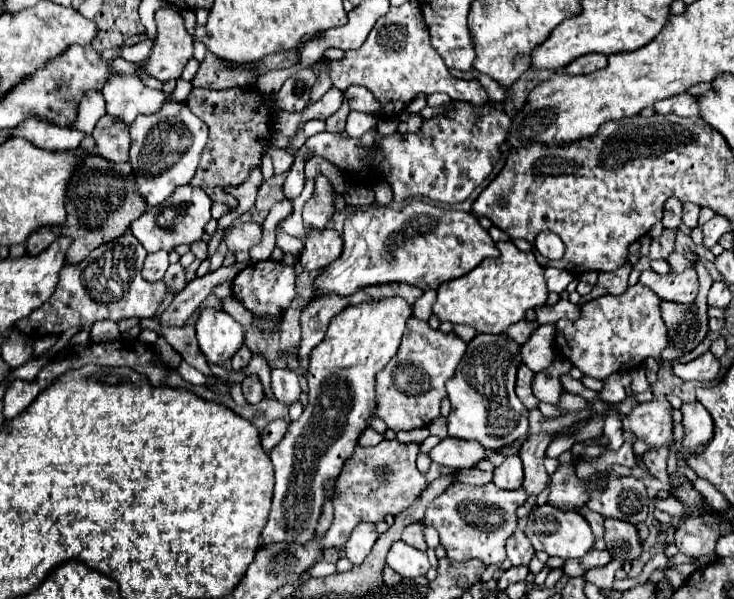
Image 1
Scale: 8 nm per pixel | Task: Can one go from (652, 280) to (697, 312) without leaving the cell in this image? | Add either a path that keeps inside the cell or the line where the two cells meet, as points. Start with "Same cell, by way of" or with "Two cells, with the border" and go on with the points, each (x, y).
Two cells, with the border (662, 301), (673, 301), (680, 302), (683, 304), (690, 304), (696, 300), (696, 297), (698, 296), (699, 292)

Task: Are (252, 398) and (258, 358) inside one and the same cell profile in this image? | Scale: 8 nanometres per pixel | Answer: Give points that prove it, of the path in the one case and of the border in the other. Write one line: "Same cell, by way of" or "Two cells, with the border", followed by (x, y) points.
Two cells, with the border (246, 375), (253, 375), (259, 378), (261, 384), (263, 385), (266, 397)

